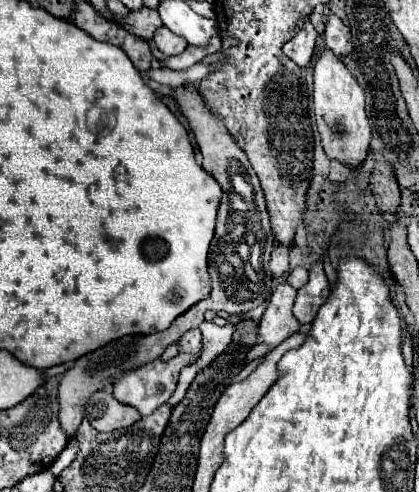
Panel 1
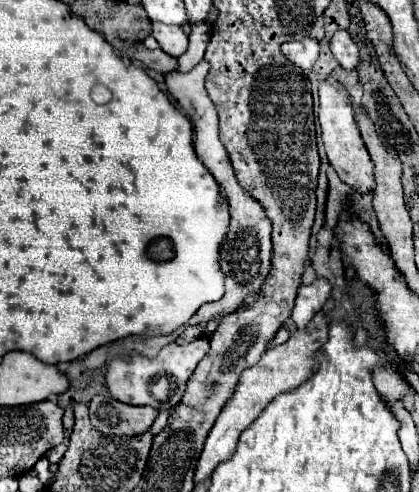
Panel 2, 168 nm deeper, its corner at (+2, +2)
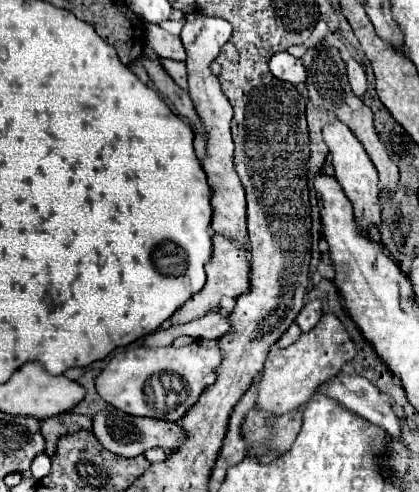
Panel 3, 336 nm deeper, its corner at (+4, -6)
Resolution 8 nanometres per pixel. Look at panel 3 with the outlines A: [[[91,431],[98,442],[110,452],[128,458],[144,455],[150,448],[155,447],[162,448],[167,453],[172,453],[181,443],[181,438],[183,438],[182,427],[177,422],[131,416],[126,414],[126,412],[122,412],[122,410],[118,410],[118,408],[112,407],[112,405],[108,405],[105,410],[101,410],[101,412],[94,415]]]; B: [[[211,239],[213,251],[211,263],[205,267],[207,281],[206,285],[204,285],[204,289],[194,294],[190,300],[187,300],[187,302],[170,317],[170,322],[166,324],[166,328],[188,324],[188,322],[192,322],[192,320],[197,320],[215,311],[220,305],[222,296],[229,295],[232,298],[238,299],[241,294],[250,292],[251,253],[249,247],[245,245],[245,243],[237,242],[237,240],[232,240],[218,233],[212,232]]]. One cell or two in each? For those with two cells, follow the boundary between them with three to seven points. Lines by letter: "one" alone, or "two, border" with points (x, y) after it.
A: one
B: one

